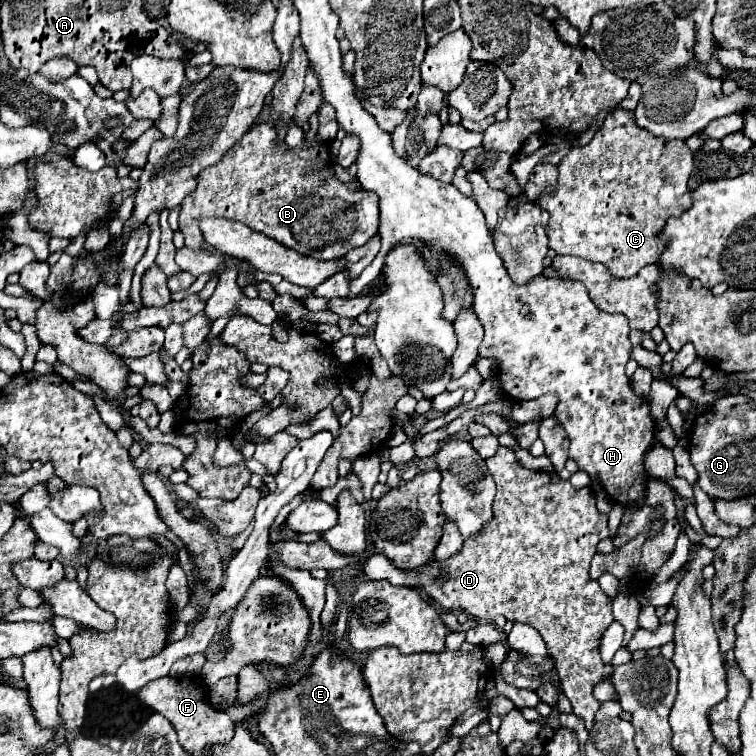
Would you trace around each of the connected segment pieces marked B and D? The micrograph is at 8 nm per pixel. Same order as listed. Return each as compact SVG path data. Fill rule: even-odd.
M269 123L253 125L225 155L219 163L207 167L197 177L197 187L181 203L179 229L185 235L185 247L199 249L203 245L201 229L197 227L199 219L205 217L225 217L233 221L247 223L255 231L277 239L281 245L295 249L301 255L309 255L321 261L337 261L345 257L351 249L365 245L371 237L377 235L379 225L379 199L375 193L365 189L351 189L341 183L333 169L333 157L329 149L329 139L315 137L313 141L303 139L295 149L289 149L279 141L277 131Z
M499 447L485 463L497 485L493 519L485 523L477 535L467 537L461 551L447 561L431 559L415 571L397 571L397 567L377 551L343 555L323 539L311 545L297 541L271 543L269 551L279 549L285 565L307 571L333 571L361 565L367 579L389 581L391 585L403 587L423 587L423 591L447 611L463 609L487 623L503 615L507 621L535 627L547 645L547 653L555 659L559 685L571 701L573 713L591 729L595 725L595 713L601 707L593 697L593 687L613 673L613 665L603 663L599 655L601 637L613 623L611 599L601 591L599 583L589 577L597 543L611 537L607 515L597 511L591 487L575 489L557 473L525 469L511 447Z

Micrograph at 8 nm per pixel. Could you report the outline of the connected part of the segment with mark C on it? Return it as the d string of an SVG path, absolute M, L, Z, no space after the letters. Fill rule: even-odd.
M617 109L597 129L593 141L585 147L573 147L559 163L557 185L549 193L541 193L535 201L549 213L547 233L549 247L557 255L575 255L587 261L603 263L617 279L637 275L645 265L657 263L665 251L665 243L657 237L669 217L677 217L691 207L687 181L693 171L693 153L679 139L663 139L641 131L633 123L633 111Z

